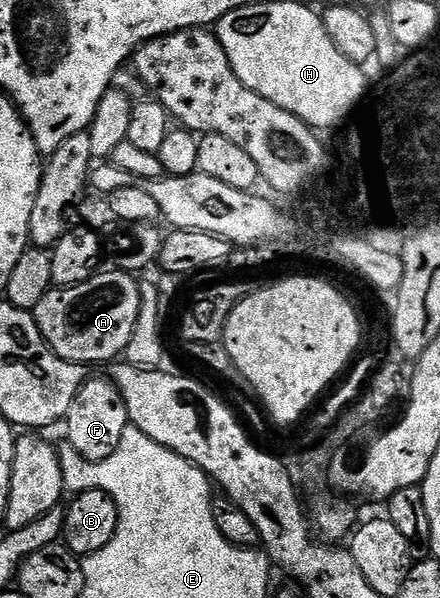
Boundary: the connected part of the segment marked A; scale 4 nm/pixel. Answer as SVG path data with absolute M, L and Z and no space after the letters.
M117 267L111 269L111 273L95 272L79 285L51 288L32 310L34 322L56 356L93 367L97 361L110 363L125 354L140 315L142 285L134 282L135 274L124 273Z

